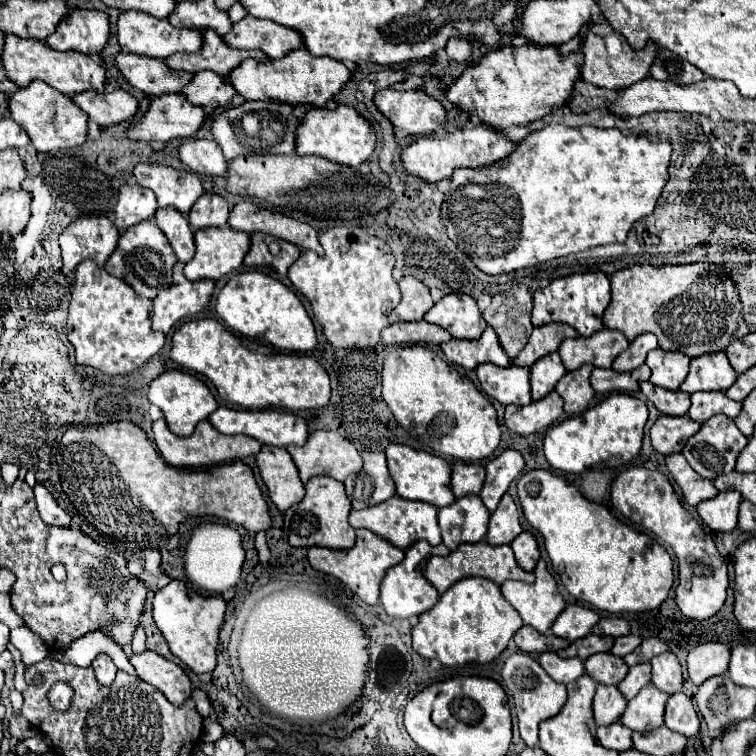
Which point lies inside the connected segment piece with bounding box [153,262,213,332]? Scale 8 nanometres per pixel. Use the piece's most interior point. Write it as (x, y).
(183, 298)

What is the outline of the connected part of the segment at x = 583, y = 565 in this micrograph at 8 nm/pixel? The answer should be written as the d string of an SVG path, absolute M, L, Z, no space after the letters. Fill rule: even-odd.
M531 470L523 474L517 482L517 490L527 522L543 534L545 550L551 558L555 572L561 576L567 592L573 594L579 602L611 614L647 612L663 604L673 586L673 562L667 550L651 536L637 532L625 522L613 518L607 508L589 502L573 484L565 482L561 476L555 476L549 470Z

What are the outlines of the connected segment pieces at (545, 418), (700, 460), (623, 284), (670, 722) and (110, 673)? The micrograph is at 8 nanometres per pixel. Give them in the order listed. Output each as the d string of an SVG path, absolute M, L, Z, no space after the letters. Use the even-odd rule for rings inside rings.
M553 390L539 402L527 406L507 406L505 408L505 426L515 434L533 434L541 428L547 428L559 420L563 414L563 398Z
M717 414L717 416L711 416L701 426L701 430L695 436L691 436L691 440L687 440L687 444L683 446L683 456L687 458L687 462L691 464L691 468L699 476L703 476L707 480L715 480L715 476L733 472L735 460L737 460L737 456L745 444L747 444L747 438L735 426L735 422L723 414Z
M695 262L685 266L629 266L617 270L611 278L611 304L603 314L603 326L619 330L627 340L635 340L643 332L653 332L659 338L659 348L679 350L689 358L725 350L729 336L737 330L741 302L731 278L715 264Z
M683 692L669 696L667 708L665 708L665 726L691 738L699 732L699 716L689 696Z
M99 656L91 662L91 668L95 672L95 678L99 680L99 684L103 686L109 686L113 680L115 680L115 674L117 674L117 668L113 664L113 660L109 656Z

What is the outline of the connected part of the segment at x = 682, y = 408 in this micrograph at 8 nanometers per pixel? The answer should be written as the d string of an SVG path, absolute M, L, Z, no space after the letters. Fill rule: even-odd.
M641 382L641 392L645 398L649 398L655 404L655 408L661 414L669 414L669 416L685 416L691 404L687 392L659 388L651 382Z

